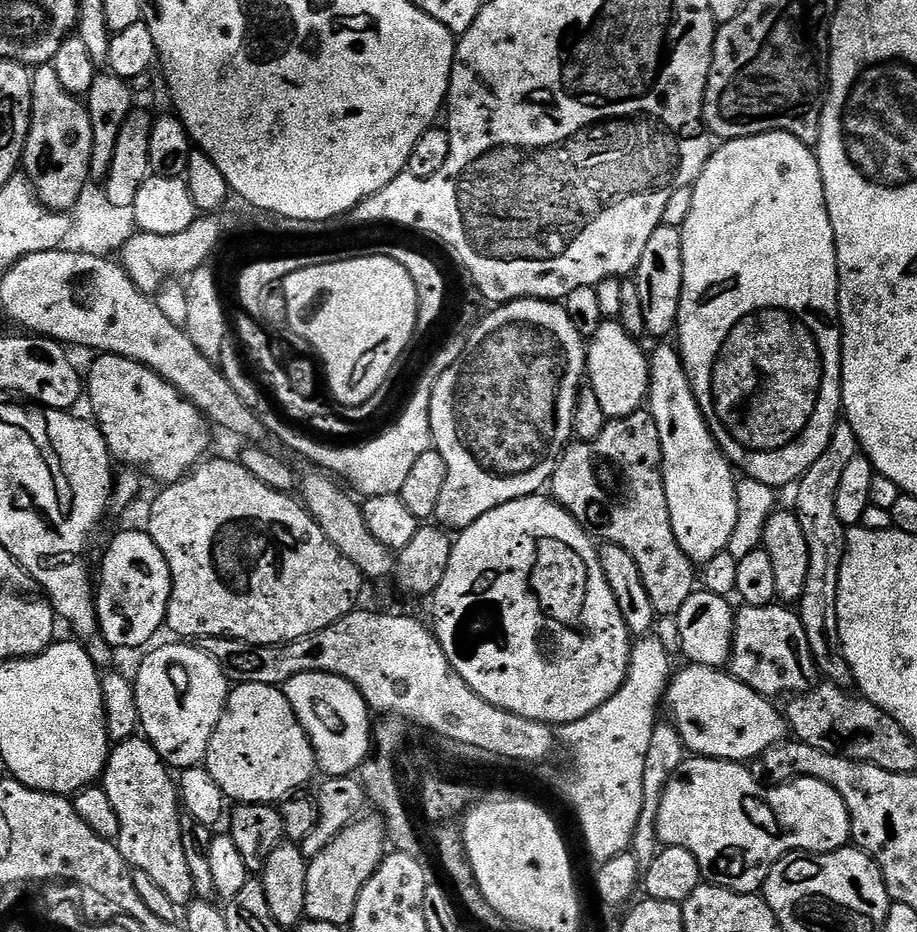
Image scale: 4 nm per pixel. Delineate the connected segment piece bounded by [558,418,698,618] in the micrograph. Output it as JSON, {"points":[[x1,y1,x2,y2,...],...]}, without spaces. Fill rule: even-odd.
{"points":[[637,418,609,427,603,443,595,451,580,455,584,456,572,456,565,464,563,461,558,472,559,495,567,501,580,525,601,549,621,552,630,558,634,570,638,570,638,578,642,578,642,586,646,586,646,594,650,594,650,602,654,602,656,613,661,618,675,618,682,602,686,602,691,592,697,591,698,568,681,550,670,526,670,514,660,481,658,430,654,430,654,422,650,418]]}

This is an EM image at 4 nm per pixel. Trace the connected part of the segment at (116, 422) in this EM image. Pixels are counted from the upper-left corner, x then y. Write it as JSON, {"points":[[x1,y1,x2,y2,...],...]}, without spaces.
{"points":[[97,356,91,362,93,364,88,368,88,400,96,411,99,431,124,451,121,453,132,458,161,456,172,474,183,473,202,452,202,428,195,413,170,390,150,378,150,374,122,358]]}

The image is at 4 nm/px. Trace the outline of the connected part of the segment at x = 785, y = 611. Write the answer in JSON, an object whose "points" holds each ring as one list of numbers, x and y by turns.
{"points":[[737,603,728,618,728,646,720,668,728,679,757,694,781,692,789,698,803,696,818,683,816,663,799,615,791,607,752,608]]}

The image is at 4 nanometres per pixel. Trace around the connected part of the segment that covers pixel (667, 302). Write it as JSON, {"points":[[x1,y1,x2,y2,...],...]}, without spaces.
{"points":[[661,226,646,242,646,254,638,266,634,281,638,290,642,318,656,334,668,334,679,325,684,293,684,238,681,229]]}

